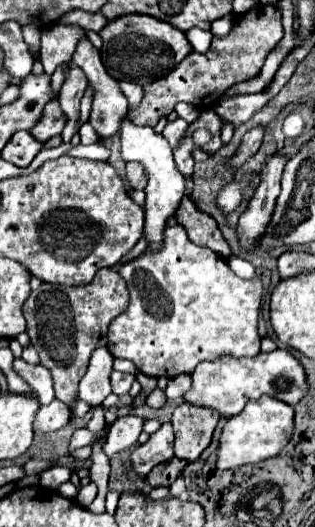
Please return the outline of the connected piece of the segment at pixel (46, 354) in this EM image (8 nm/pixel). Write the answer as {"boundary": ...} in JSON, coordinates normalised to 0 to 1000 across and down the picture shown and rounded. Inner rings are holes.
{"boundary":[[[317,510],[286,541],[210,545],[133,537],[76,575],[89,636],[127,674],[127,689],[165,708],[178,757],[216,776],[248,761],[248,727],[279,700],[298,662],[337,655],[343,617],[406,583],[406,541],[368,510]]]}

